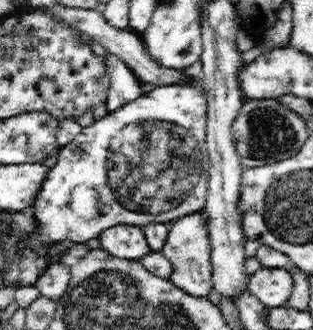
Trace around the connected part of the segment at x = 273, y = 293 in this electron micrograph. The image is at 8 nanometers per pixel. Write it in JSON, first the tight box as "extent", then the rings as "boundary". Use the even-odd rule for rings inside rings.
{"extent":[246,267,294,308],"boundary":[[[261,267],[248,277],[246,290],[261,300],[262,304],[268,308],[287,306],[294,286],[290,271]]]}

